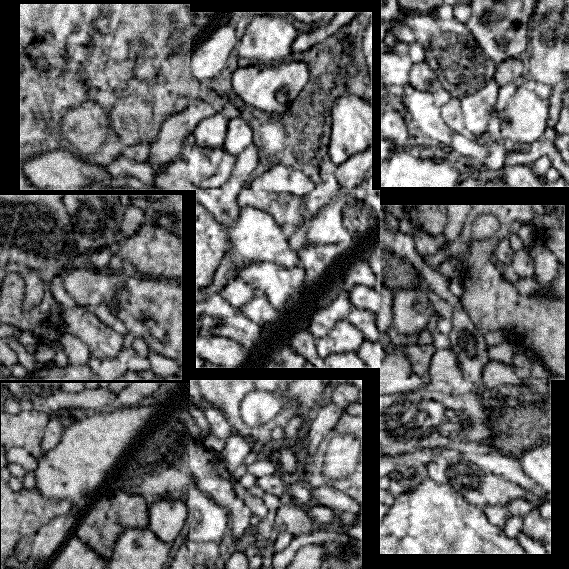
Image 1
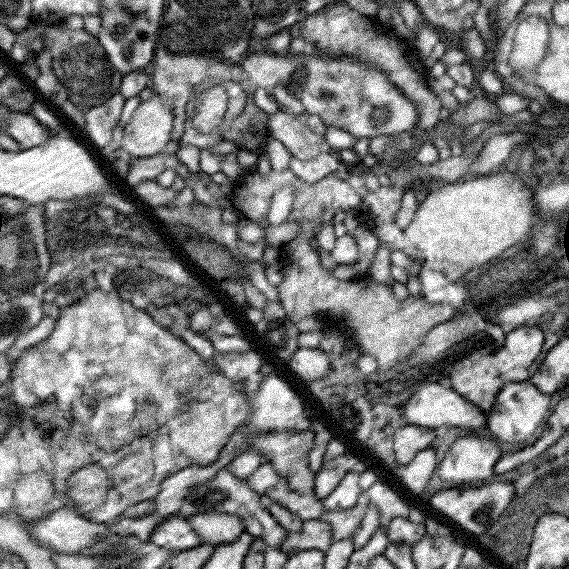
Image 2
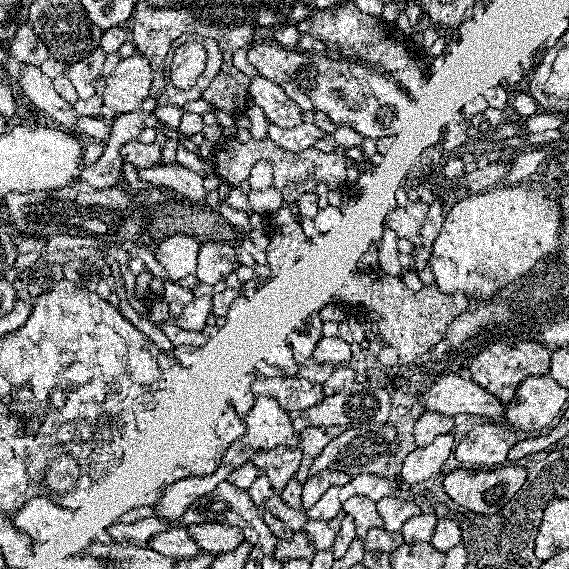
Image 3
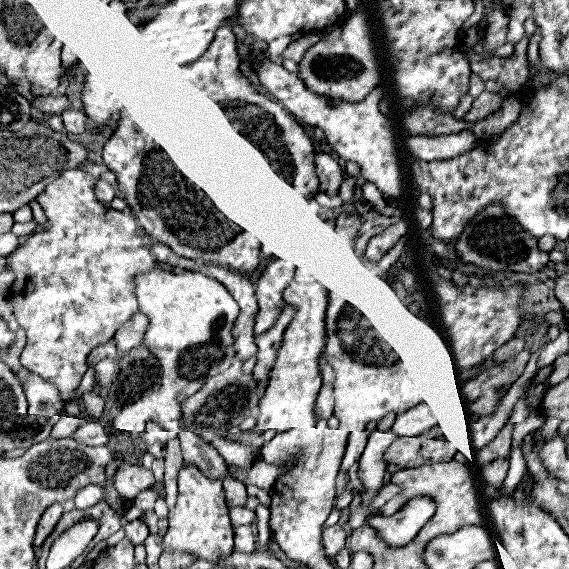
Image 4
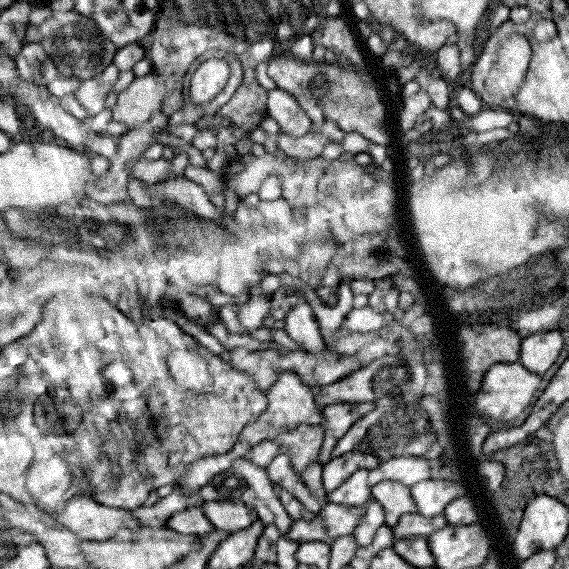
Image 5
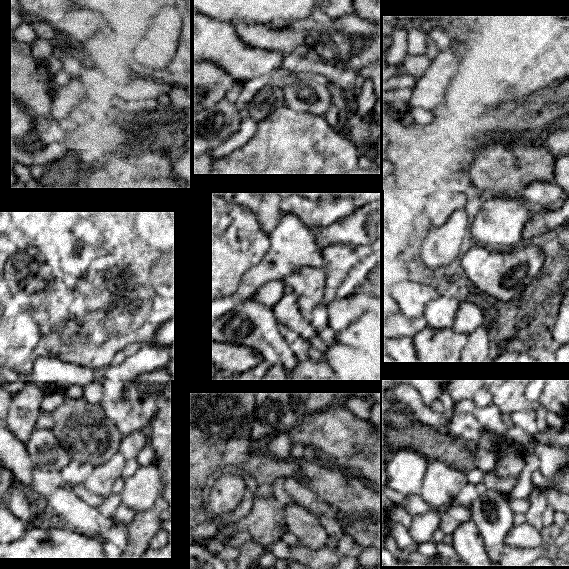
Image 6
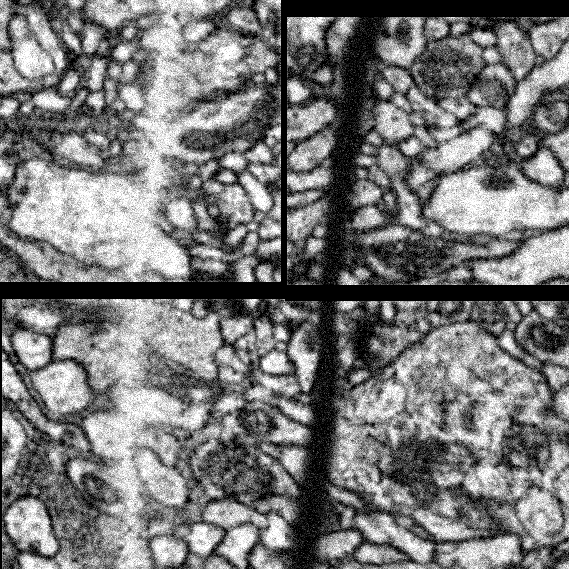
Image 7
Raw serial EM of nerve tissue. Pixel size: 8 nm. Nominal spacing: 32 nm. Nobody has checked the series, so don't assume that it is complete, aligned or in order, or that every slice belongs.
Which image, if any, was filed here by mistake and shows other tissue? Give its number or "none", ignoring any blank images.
4

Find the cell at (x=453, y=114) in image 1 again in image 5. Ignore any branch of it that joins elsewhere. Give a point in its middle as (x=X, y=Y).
(x=68, y=102)

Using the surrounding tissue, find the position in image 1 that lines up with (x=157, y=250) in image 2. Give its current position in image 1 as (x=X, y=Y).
(x=488, y=447)

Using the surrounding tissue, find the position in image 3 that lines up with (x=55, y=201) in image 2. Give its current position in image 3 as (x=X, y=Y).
(x=13, y=192)

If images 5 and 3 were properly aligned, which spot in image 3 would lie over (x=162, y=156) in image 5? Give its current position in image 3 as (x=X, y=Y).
(x=154, y=141)

